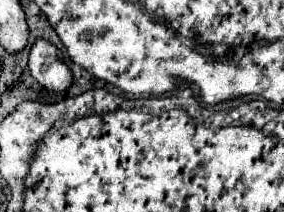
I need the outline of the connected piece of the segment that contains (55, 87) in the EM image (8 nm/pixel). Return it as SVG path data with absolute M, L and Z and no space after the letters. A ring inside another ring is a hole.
M37 40L29 54L31 76L51 92L63 92L73 84L73 74L63 64L63 54L47 40Z

